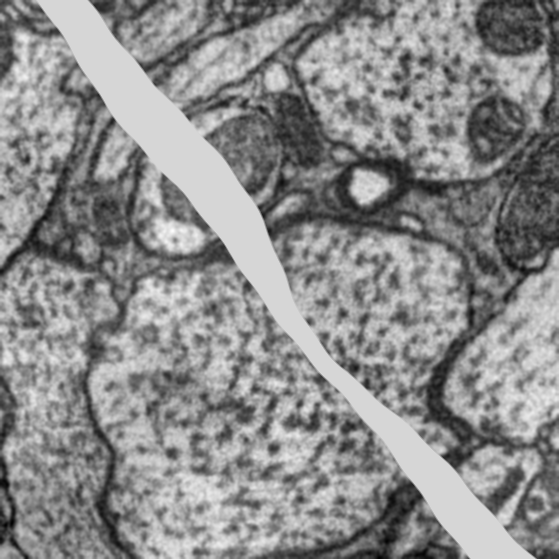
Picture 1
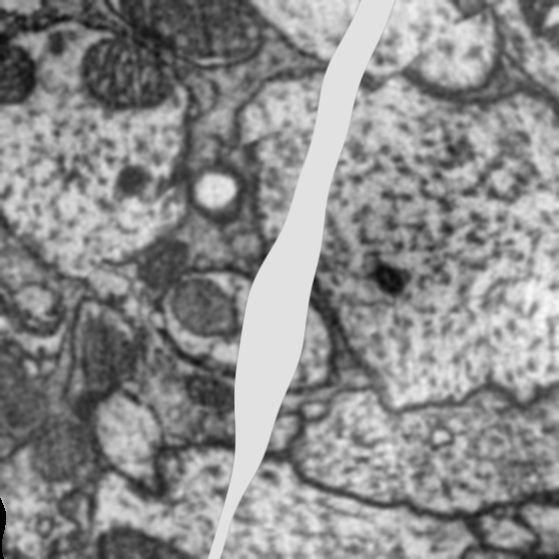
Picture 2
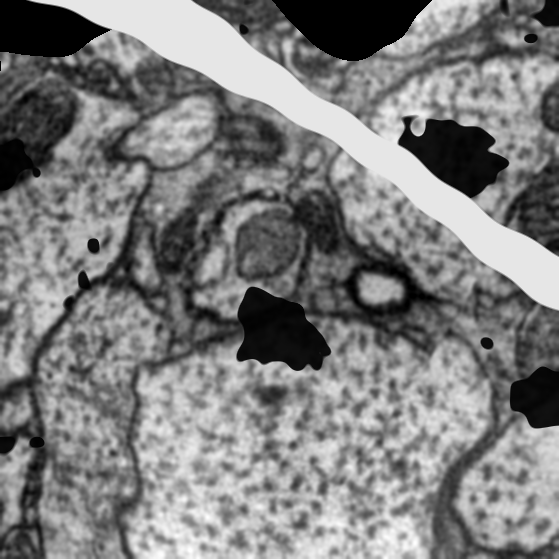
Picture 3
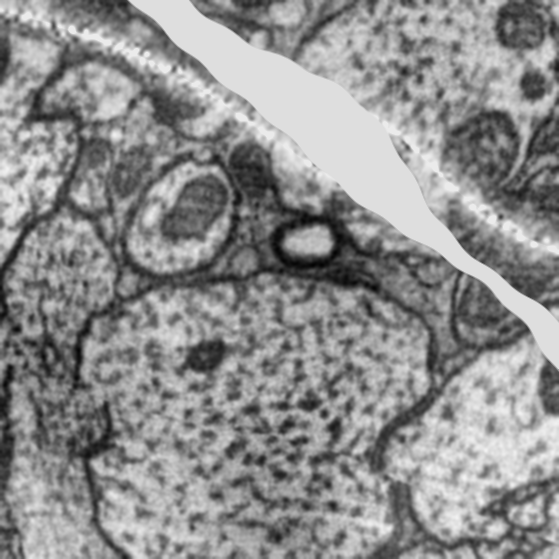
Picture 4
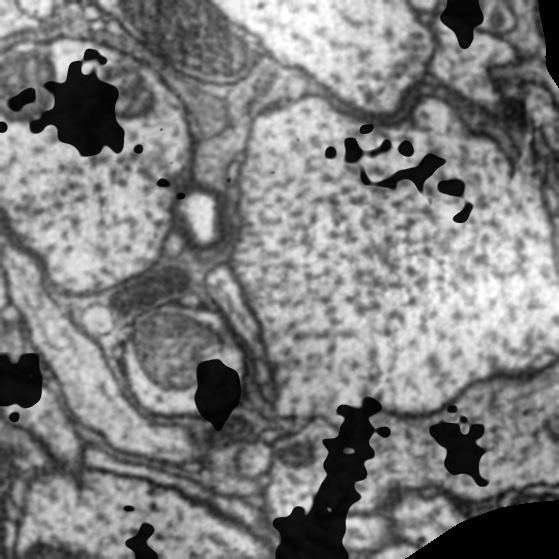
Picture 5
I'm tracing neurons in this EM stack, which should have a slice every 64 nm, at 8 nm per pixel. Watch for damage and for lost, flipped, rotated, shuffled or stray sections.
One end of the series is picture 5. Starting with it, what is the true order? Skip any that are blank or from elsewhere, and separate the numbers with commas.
5, 1, 3, 2, 4

